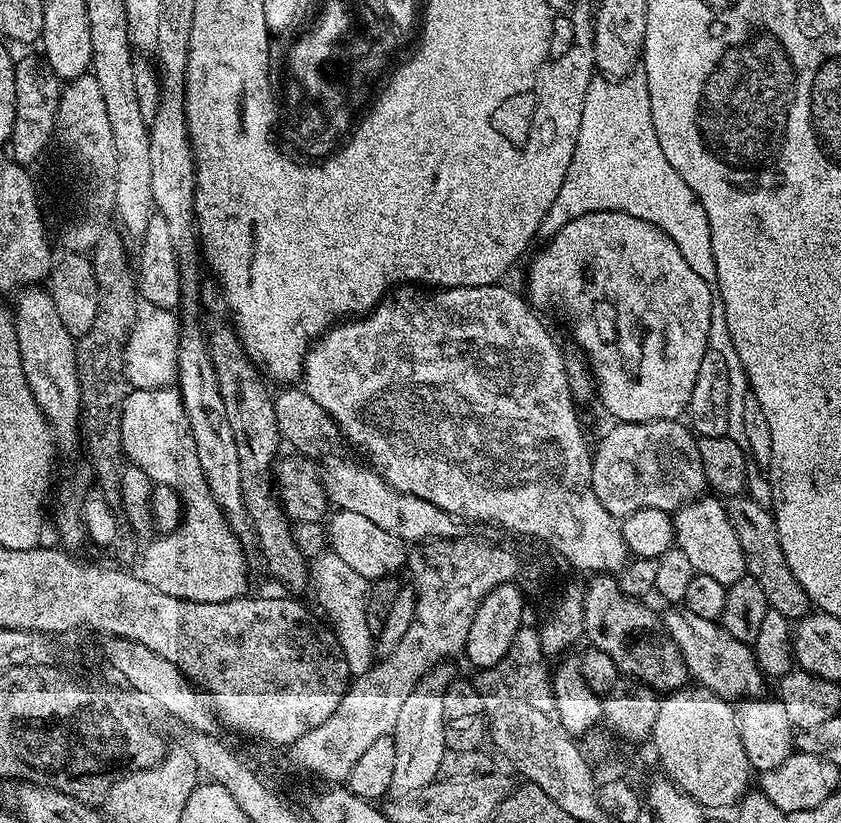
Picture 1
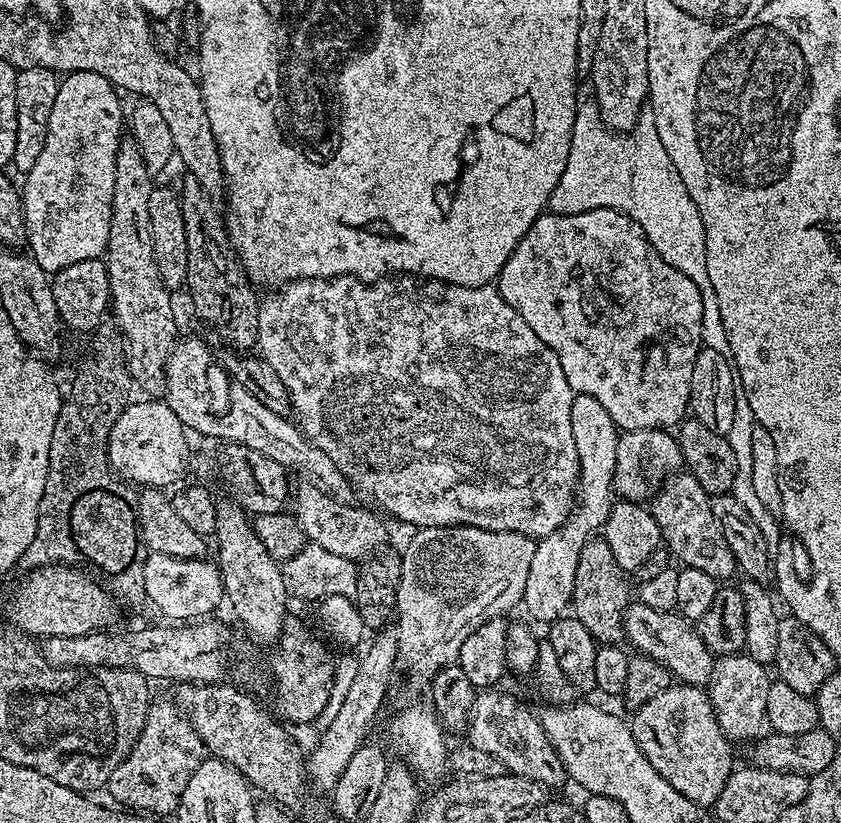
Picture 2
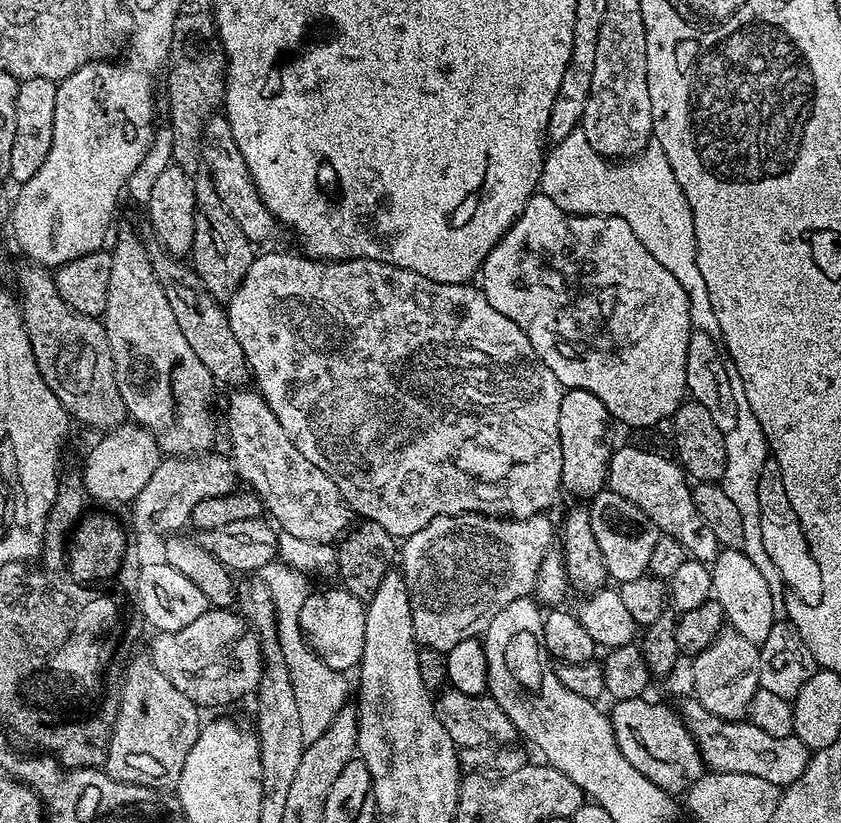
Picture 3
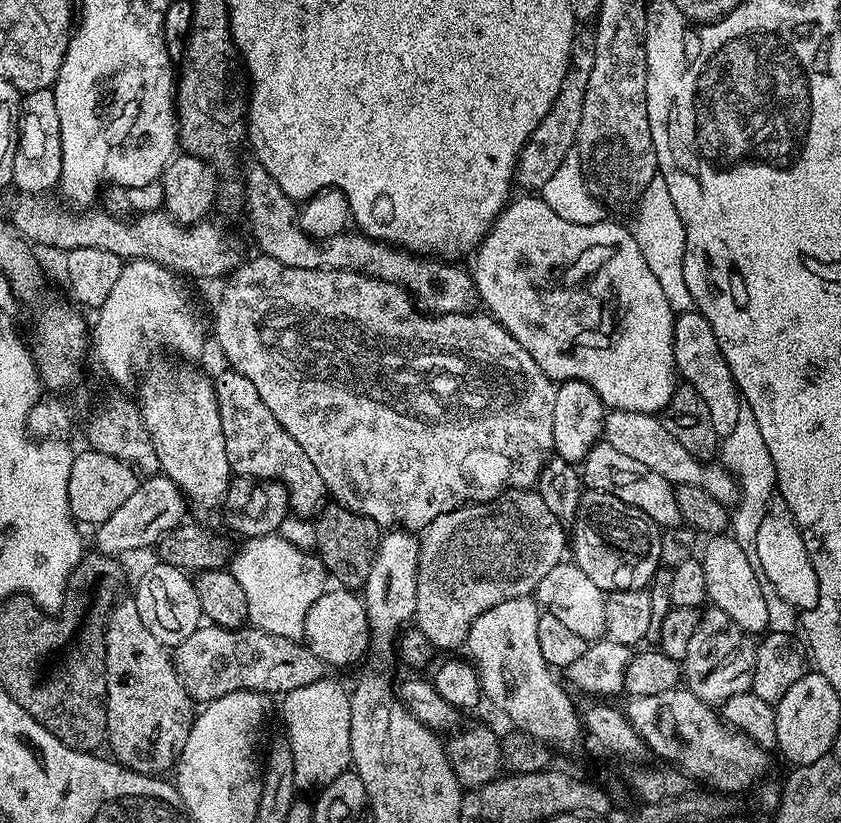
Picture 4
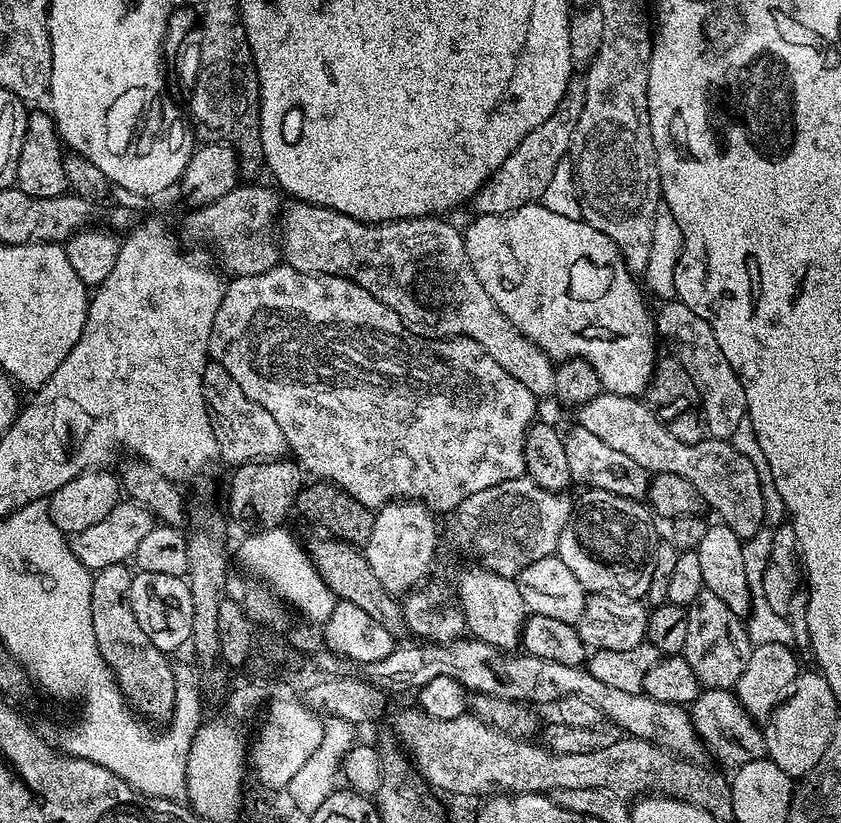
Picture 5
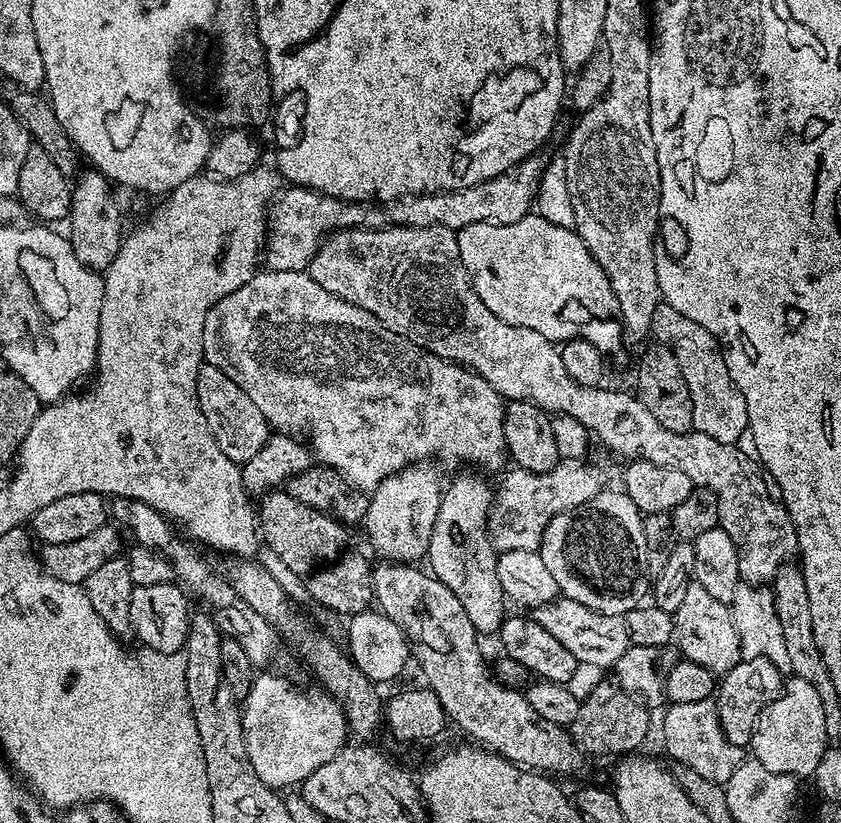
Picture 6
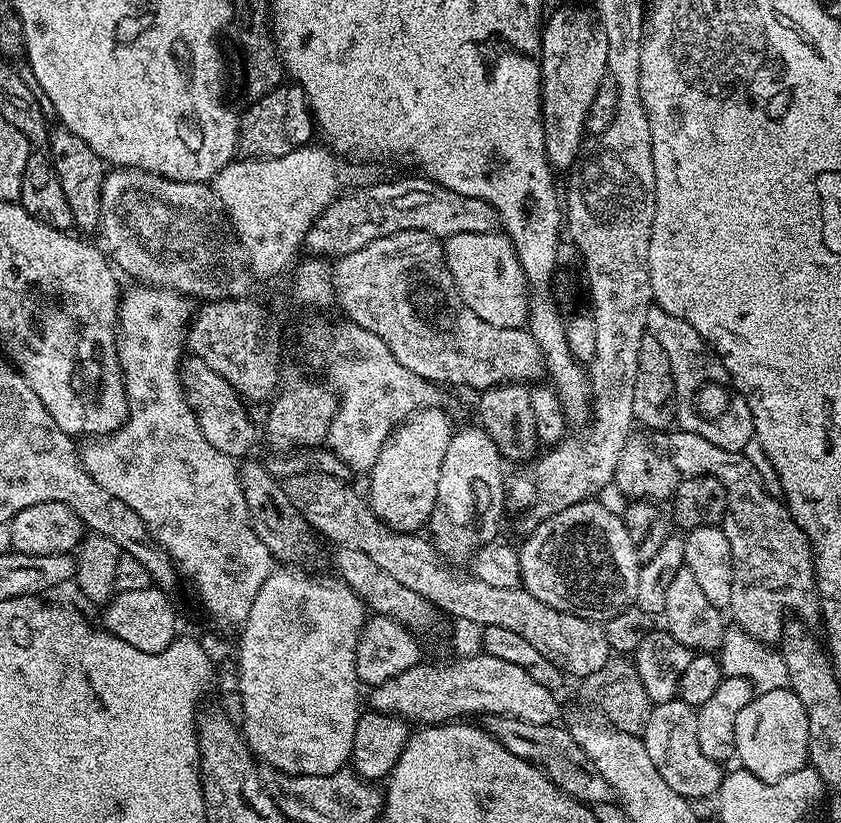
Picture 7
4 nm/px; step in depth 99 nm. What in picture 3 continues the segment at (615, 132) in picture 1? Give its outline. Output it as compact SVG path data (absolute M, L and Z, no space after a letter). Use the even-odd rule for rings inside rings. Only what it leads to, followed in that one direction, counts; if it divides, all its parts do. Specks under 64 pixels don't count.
M578 126L566 138L555 141L556 148L544 158L539 191L554 202L563 212L573 216L617 216L630 222L630 230L638 234L638 242L654 254L670 274L686 290L690 302L692 327L697 332L719 333L718 318L710 303L706 282L698 270L696 239L694 238L694 214L670 170L670 162L658 143L649 143L637 156L613 162L599 156L588 145L583 127Z

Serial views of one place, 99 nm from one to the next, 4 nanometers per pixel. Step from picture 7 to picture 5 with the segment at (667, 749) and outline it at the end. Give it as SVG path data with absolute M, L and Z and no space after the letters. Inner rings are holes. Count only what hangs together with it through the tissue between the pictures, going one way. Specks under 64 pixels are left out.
M704 688L700 697L691 704L690 715L692 724L704 741L705 749L711 755L713 752L725 764L723 765L725 769L735 770L741 764L767 757L763 727L740 705L740 699L735 691L727 688Z

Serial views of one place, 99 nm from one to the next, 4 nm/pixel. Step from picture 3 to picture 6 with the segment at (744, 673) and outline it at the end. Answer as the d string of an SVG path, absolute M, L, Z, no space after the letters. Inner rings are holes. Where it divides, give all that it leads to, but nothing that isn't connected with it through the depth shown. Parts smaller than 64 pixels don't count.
M693 583L682 597L682 606L674 613L676 634L674 643L679 655L690 662L698 662L698 666L706 666L706 670L717 674L729 672L742 658L738 630L732 621L732 610L729 605L718 602L702 586Z

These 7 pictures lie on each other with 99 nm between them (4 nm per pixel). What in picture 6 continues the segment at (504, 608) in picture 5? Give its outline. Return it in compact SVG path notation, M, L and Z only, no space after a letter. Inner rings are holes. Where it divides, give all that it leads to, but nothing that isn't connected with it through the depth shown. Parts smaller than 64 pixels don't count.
M430 544L428 547L426 562L427 565L430 564L428 565L429 571L458 598L462 603L462 608L466 610L466 616L469 618L471 625L481 635L497 633L506 616L506 611L504 612L506 597L501 589L501 583L498 581L496 572L497 555L493 545L488 548L468 548L468 544Z

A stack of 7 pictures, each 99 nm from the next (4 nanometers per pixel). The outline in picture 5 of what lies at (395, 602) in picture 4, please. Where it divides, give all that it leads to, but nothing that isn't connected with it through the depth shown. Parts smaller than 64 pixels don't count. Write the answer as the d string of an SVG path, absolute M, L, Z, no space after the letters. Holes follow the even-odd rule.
M393 500L375 513L374 530L370 530L370 538L367 544L363 545L362 551L370 562L370 570L374 570L374 578L382 582L386 591L407 594L423 581L420 579L427 574L428 567L436 556L436 520L434 513L419 500Z

